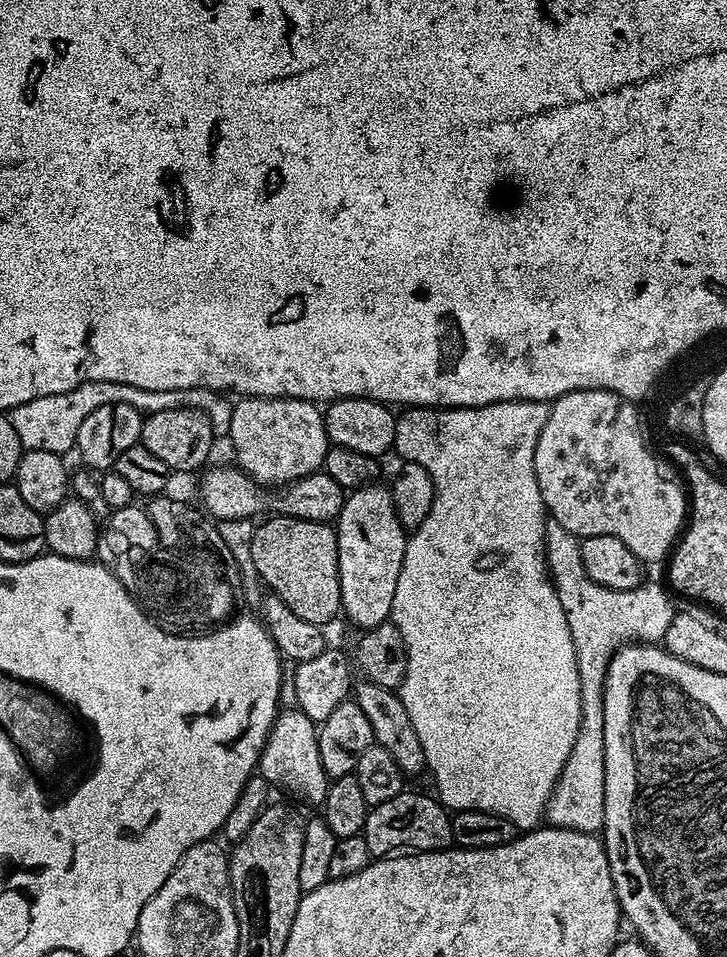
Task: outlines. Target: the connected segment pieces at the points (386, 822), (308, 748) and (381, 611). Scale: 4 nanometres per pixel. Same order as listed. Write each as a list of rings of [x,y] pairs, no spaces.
[[[405,790],[390,798],[390,802],[377,804],[369,811],[362,835],[368,847],[368,855],[372,858],[391,857],[399,853],[396,852],[399,848],[434,852],[453,843],[452,816],[435,795],[423,796],[420,792]]]
[[[290,708],[286,712],[281,711],[272,724],[260,755],[259,775],[264,776],[271,787],[278,786],[304,802],[316,806],[323,805],[330,778],[326,775],[321,755],[318,754],[318,736],[315,721],[306,718],[300,709]]]
[[[373,482],[355,489],[345,499],[334,521],[340,567],[340,606],[352,624],[370,630],[385,623],[392,615],[394,590],[406,554],[408,536],[396,513],[391,491]]]

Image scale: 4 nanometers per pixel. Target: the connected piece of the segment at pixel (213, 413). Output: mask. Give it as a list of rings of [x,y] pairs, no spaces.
[[[86,382],[74,390],[66,390],[66,394],[50,394],[46,398],[34,398],[30,402],[22,402],[22,406],[13,408],[10,419],[14,426],[14,434],[18,434],[18,442],[24,450],[50,450],[61,454],[71,453],[76,447],[78,430],[86,417],[94,414],[98,406],[107,404],[125,404],[134,406],[141,414],[158,410],[186,410],[197,408],[210,418],[213,433],[217,437],[227,437],[230,430],[233,401],[222,392],[209,388],[191,388],[190,390],[142,390],[139,386],[126,386],[122,382]]]

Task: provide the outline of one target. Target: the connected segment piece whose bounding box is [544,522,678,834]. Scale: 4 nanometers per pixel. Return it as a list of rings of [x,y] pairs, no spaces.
[[[552,522],[544,529],[544,558],[548,561],[548,574],[558,594],[558,602],[562,602],[562,610],[566,610],[566,622],[570,626],[570,634],[574,638],[574,650],[578,662],[578,678],[582,690],[582,722],[578,730],[578,738],[574,740],[574,750],[570,750],[570,758],[566,758],[566,766],[554,786],[552,796],[548,800],[546,820],[553,828],[569,828],[579,832],[600,834],[604,831],[606,818],[606,754],[604,753],[604,679],[608,673],[608,664],[612,655],[625,647],[629,642],[660,642],[666,630],[670,630],[670,622],[675,618],[678,608],[672,605],[669,589],[663,583],[641,583],[640,587],[629,592],[610,590],[606,586],[598,586],[590,574],[586,574],[586,566],[582,566],[580,540],[561,524]]]

